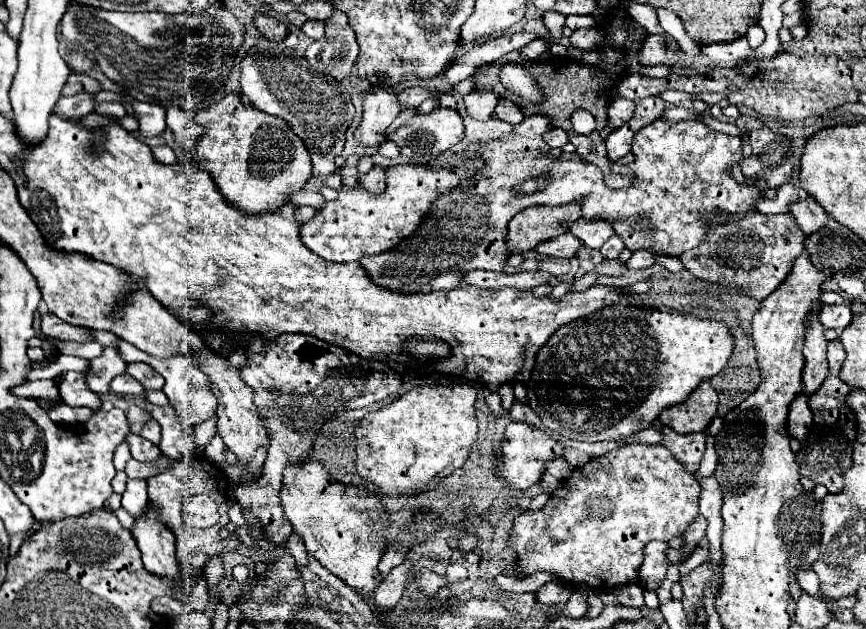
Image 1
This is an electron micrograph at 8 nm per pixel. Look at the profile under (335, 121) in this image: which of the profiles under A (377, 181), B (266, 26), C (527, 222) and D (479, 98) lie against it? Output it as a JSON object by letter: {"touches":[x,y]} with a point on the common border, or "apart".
{"A":"apart","B":{"touches":[271,39]},"C":"apart","D":"apart"}

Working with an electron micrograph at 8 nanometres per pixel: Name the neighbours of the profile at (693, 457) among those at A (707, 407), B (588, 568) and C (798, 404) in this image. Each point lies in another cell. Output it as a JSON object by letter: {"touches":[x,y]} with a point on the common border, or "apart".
{"A":{"touches":[679,432]},"B":{"touches":[676,459]},"C":"apart"}

